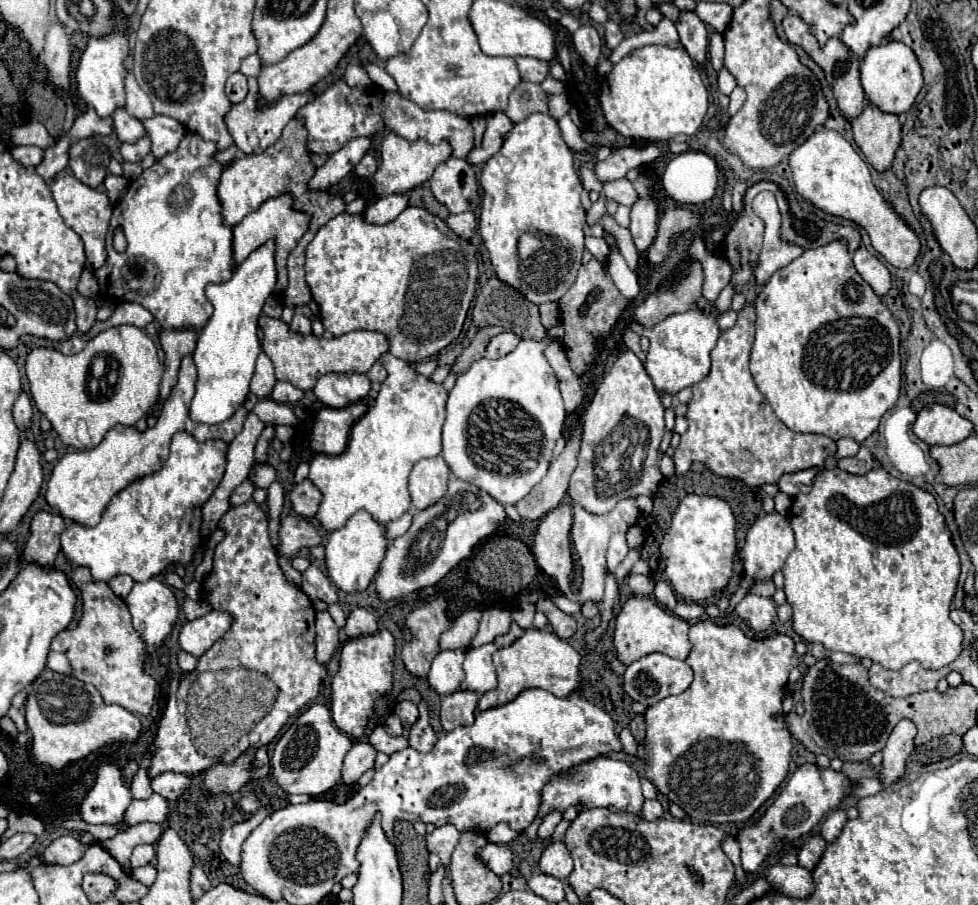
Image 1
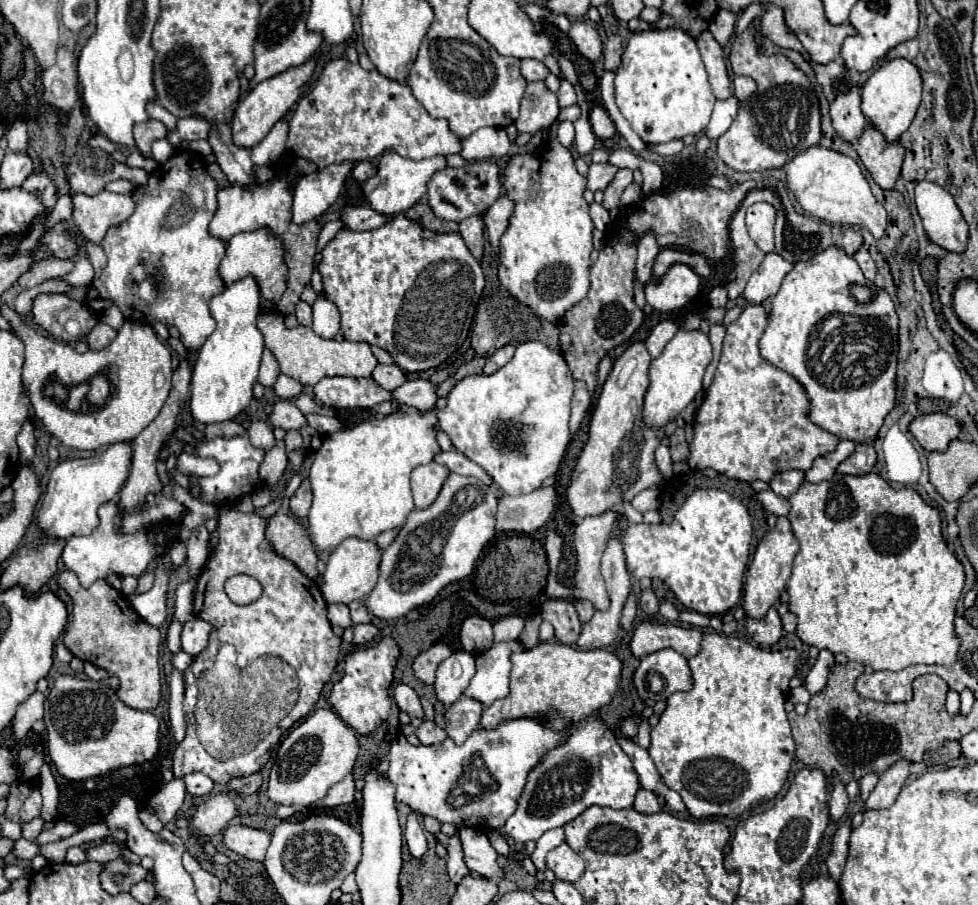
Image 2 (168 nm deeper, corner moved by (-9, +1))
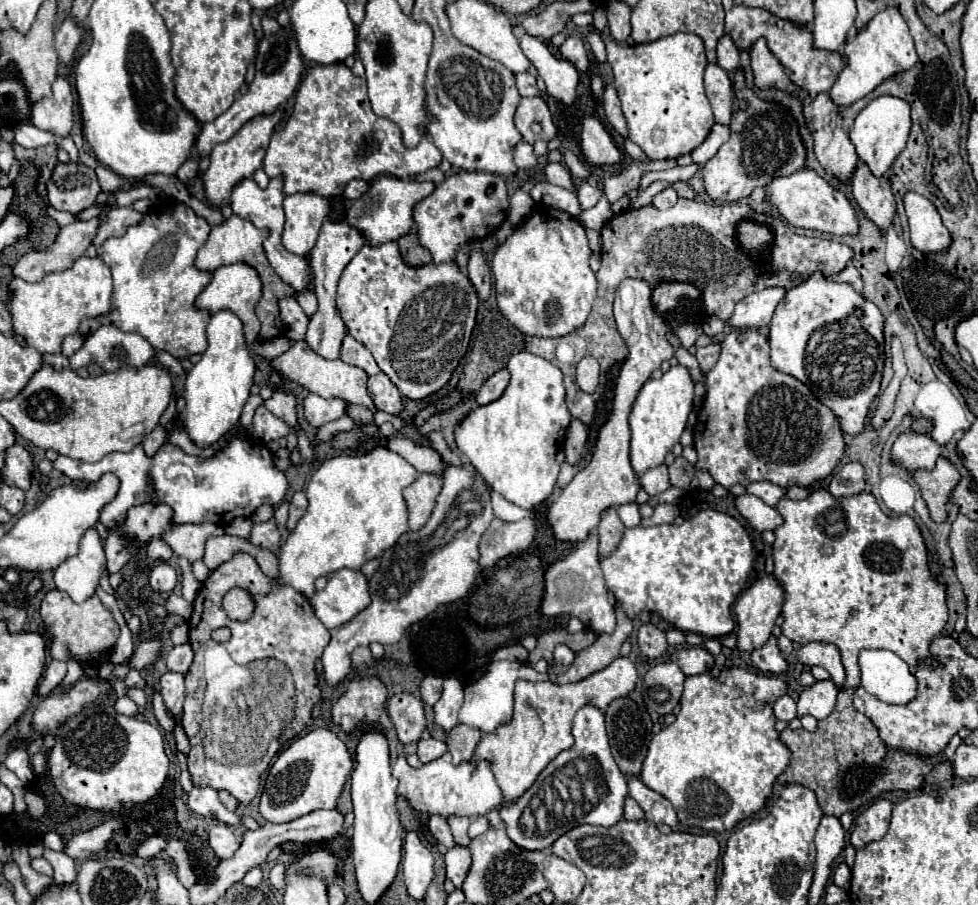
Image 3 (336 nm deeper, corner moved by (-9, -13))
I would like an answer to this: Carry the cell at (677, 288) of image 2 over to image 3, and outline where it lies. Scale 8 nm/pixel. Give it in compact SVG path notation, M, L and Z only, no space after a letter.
M732 330L720 342L720 358L716 366L708 370L708 374L702 374L696 358L690 358L688 350L680 346L676 336L670 334L668 338L676 350L678 362L688 368L692 380L700 382L704 378L706 384L706 398L694 426L694 448L698 452L696 468L708 470L712 478L724 488L730 488L734 484L748 486L750 482L758 480L766 480L782 488L806 488L834 472L840 458L844 456L846 446L840 424L834 412L828 406L824 406L806 384L802 384L790 374L772 368L770 346L766 336L762 336L758 330Z

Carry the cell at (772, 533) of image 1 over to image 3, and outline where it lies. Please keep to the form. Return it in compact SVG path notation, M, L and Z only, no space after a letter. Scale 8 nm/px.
M766 574L758 578L734 604L734 614L736 614L736 624L738 624L736 648L742 652L752 652L764 646L766 640L772 636L772 628L774 628L776 618L780 616L782 604L784 604L784 592L782 592L782 586L776 582L776 578L766 576Z

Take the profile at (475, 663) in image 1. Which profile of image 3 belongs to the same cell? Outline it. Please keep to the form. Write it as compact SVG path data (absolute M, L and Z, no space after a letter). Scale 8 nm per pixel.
M494 660L490 662L486 674L464 688L464 704L460 708L458 722L466 724L470 728L478 728L480 732L492 734L500 724L508 724L512 720L512 704L514 704L514 684L516 680L530 680L540 682L548 680L548 674L538 674L530 664L526 662L510 662L510 660Z

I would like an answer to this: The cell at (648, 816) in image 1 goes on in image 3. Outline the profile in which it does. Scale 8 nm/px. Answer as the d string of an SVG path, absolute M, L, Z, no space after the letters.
M626 796L626 802L624 802L624 818L626 820L642 820L644 818L642 808L630 796Z

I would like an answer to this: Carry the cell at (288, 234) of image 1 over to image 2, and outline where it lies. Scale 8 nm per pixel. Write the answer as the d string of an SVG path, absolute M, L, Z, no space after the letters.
M258 228L254 232L240 232L240 234L230 238L228 248L226 248L226 256L224 256L218 272L220 272L226 286L240 280L246 274L254 276L262 288L262 310L274 310L276 304L280 302L282 294L286 292L288 268L286 268L284 242L270 228Z

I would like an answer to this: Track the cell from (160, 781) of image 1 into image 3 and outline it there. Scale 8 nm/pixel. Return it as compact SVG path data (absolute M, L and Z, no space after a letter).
M194 786L188 794L188 804L190 808L200 814L200 816L210 816L210 818L216 818L224 824L232 824L232 826L238 826L244 822L244 828L246 830L256 830L260 828L260 824L252 818L252 816L244 816L240 818L236 812L230 812L228 808L222 806L222 802L218 800L218 792L214 788L198 788Z

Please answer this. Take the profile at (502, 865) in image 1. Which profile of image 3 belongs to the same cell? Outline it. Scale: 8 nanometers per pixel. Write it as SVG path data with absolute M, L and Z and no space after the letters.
M454 846L444 854L444 864L446 864L446 878L452 880L456 888L462 886L466 870L470 868L470 850L466 846Z

